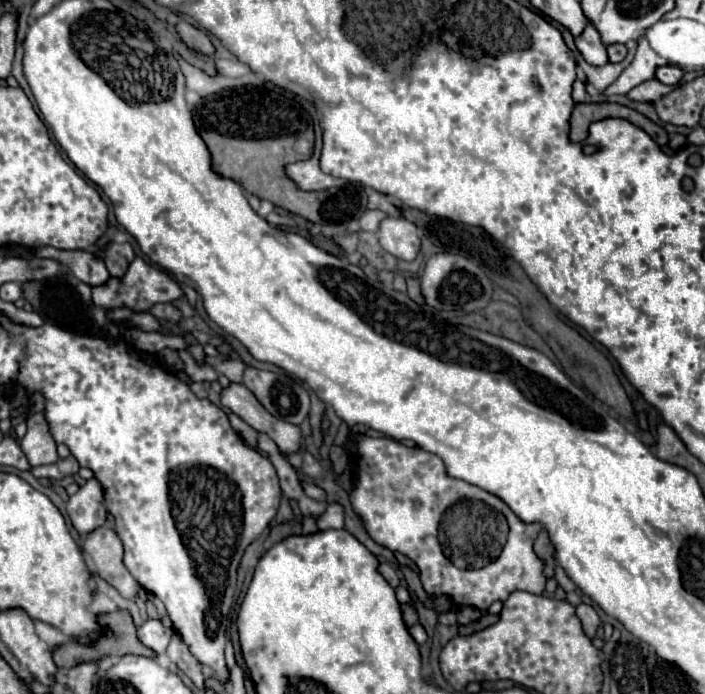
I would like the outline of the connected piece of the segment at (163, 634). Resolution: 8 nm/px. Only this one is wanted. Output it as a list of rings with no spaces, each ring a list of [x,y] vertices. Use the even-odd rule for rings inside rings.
[[[147,620],[139,630],[137,630],[137,636],[139,636],[139,640],[147,646],[147,648],[151,648],[155,654],[165,654],[165,650],[167,650],[167,644],[169,644],[169,640],[171,640],[171,636],[173,636],[173,630],[169,630],[169,628],[165,628],[159,620]]]

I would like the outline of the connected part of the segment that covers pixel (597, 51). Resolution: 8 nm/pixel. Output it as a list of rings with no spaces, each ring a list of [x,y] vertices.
[[[587,24],[585,30],[575,38],[575,46],[577,46],[577,50],[581,52],[581,56],[589,64],[603,66],[603,64],[609,62],[607,60],[605,44],[601,42],[601,36],[599,36],[599,32],[595,32],[595,26],[593,24]]]

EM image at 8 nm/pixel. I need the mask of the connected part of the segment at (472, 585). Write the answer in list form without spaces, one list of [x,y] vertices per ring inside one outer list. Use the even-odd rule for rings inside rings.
[[[359,434],[355,438],[357,452],[357,484],[349,494],[353,512],[363,522],[367,534],[381,546],[393,552],[409,556],[421,570],[423,588],[437,596],[447,594],[457,606],[473,606],[487,610],[495,600],[505,602],[515,590],[525,590],[531,594],[543,594],[545,576],[543,562],[533,552],[533,540],[541,532],[541,524],[521,522],[511,508],[497,496],[471,486],[463,480],[449,478],[443,472],[443,460],[423,448],[407,448],[391,438],[369,438]],[[419,464],[439,464],[439,466],[419,466]],[[455,488],[455,490],[453,490]],[[457,498],[483,500],[495,510],[503,512],[509,522],[509,538],[501,556],[481,570],[459,570],[441,552],[437,530],[441,514]]]

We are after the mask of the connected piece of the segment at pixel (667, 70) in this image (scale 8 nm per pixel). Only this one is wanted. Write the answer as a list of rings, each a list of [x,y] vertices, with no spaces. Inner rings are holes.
[[[663,66],[657,72],[657,80],[663,82],[663,84],[669,84],[669,86],[677,86],[681,76],[683,76],[683,70],[675,68],[675,66]]]

